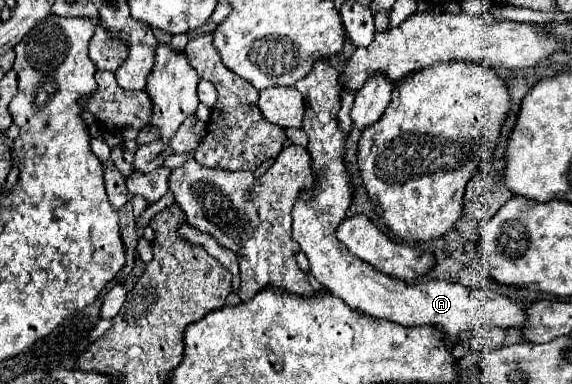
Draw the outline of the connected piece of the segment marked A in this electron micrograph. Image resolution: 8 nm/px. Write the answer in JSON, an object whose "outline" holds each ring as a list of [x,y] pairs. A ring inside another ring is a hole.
{"outline":[[[324,59],[314,61],[312,71],[296,83],[296,89],[306,101],[306,113],[302,129],[308,135],[308,153],[312,157],[312,169],[318,177],[318,185],[308,193],[304,191],[292,209],[292,237],[298,241],[300,249],[310,261],[310,273],[328,287],[328,291],[344,299],[352,309],[388,319],[392,323],[414,327],[432,325],[446,335],[458,335],[462,331],[476,331],[482,327],[522,327],[526,303],[518,299],[508,299],[494,291],[468,289],[460,283],[450,281],[426,281],[426,283],[406,283],[392,279],[372,265],[356,259],[338,239],[336,227],[344,221],[346,211],[352,203],[350,181],[344,169],[346,137],[338,129],[336,113],[340,111],[340,73]]]}

